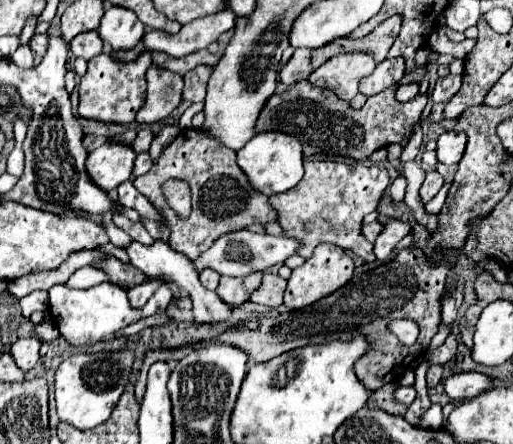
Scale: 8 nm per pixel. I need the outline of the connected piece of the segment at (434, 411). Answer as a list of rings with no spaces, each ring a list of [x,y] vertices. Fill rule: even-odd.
[[[433,404],[425,414],[419,424],[421,428],[441,428],[441,404]]]

